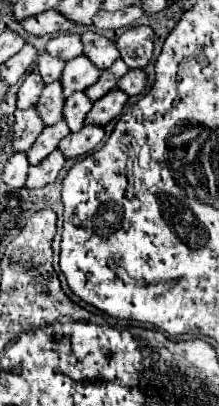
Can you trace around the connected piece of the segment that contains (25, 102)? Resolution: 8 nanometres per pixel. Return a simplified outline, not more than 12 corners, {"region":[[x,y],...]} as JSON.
{"region":[[36,72],[26,74],[16,108],[26,110],[36,104],[44,88]]}

